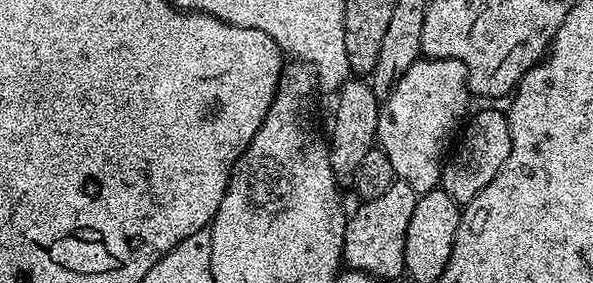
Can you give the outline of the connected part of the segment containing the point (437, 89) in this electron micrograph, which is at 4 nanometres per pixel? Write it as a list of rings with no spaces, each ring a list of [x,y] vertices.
[[[450,58],[416,60],[414,66],[398,78],[392,93],[383,97],[376,131],[379,147],[390,158],[390,166],[394,166],[397,177],[411,184],[417,194],[429,192],[439,185],[446,149],[453,143],[462,121],[469,115],[468,100],[466,66],[461,60]]]

